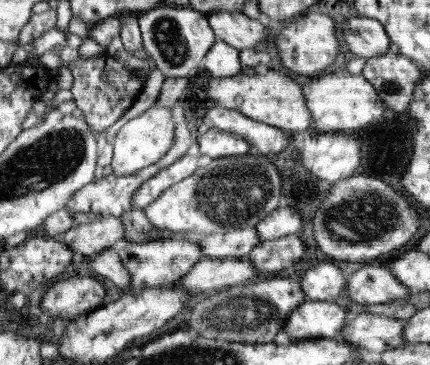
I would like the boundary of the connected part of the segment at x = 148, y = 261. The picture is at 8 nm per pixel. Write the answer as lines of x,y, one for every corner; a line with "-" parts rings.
182,237
172,239
152,240
140,244
124,243
117,248
122,264
130,272
130,286
132,289
164,288
181,279
196,262
203,260
202,248
199,243
192,243

